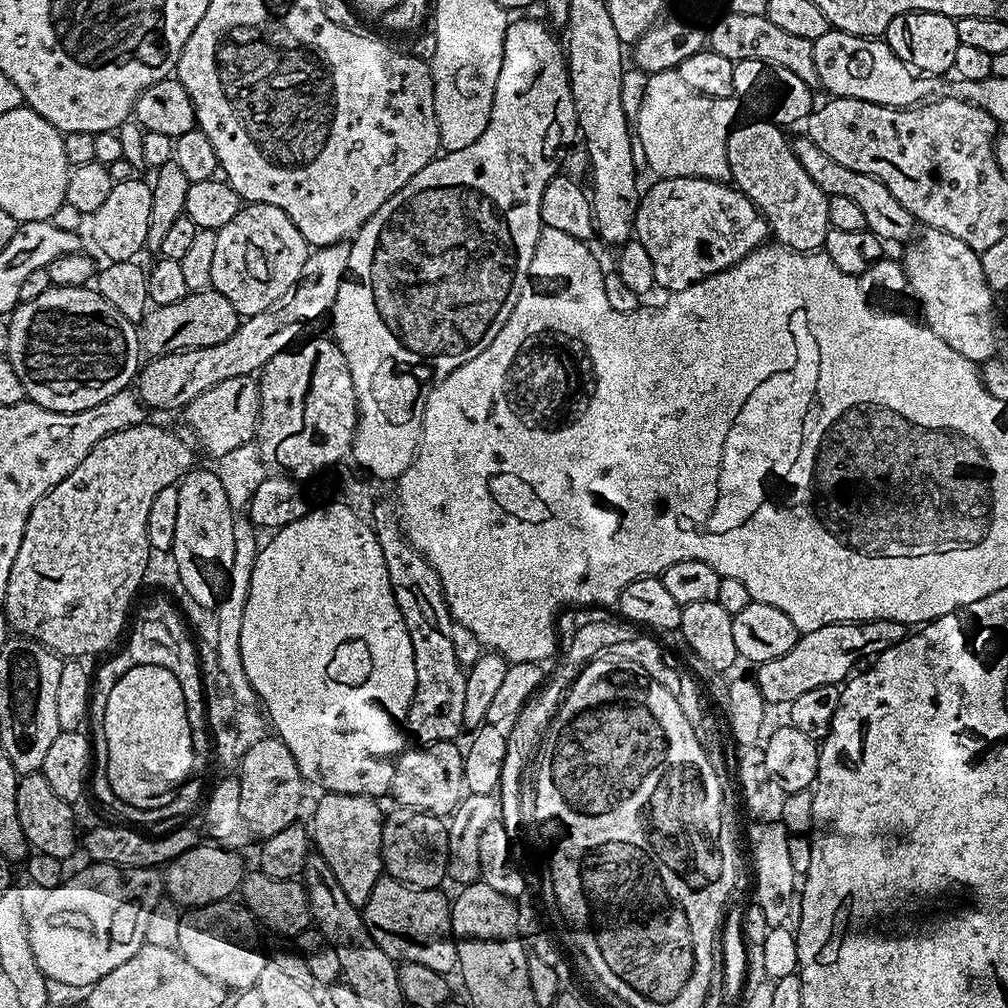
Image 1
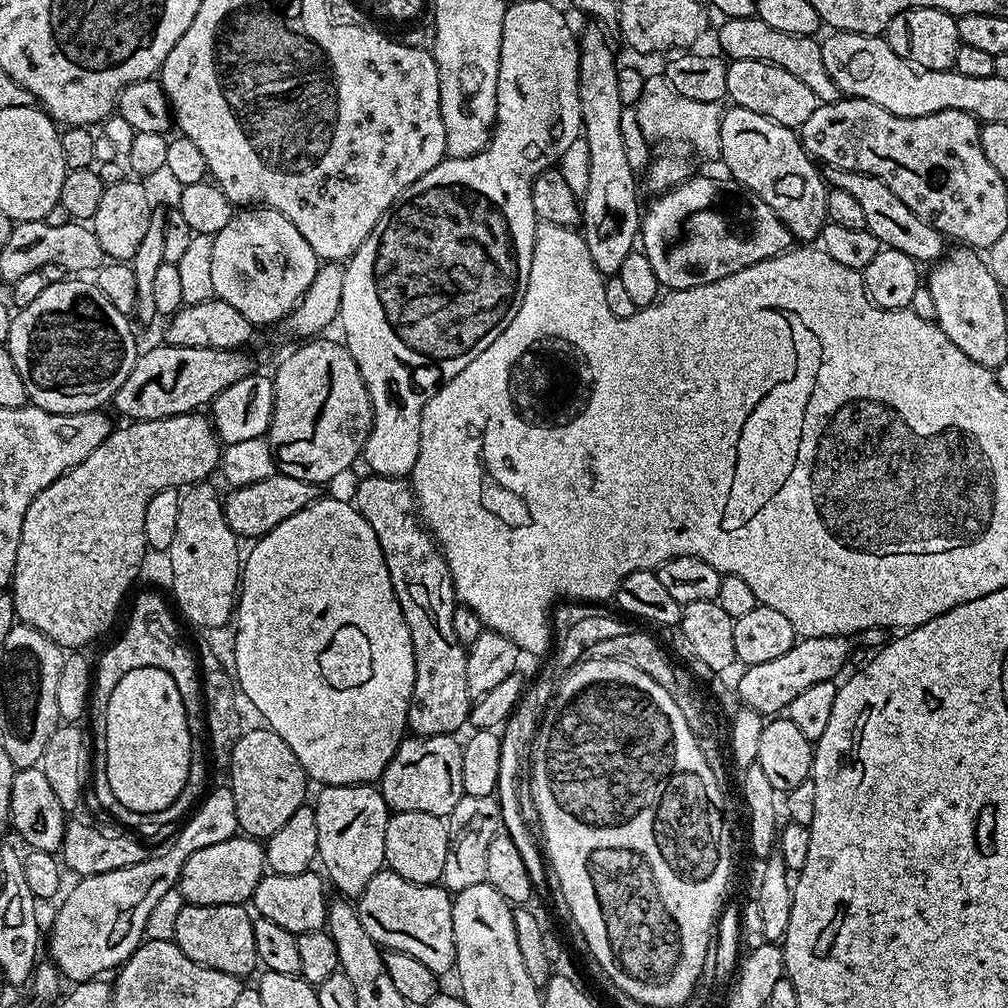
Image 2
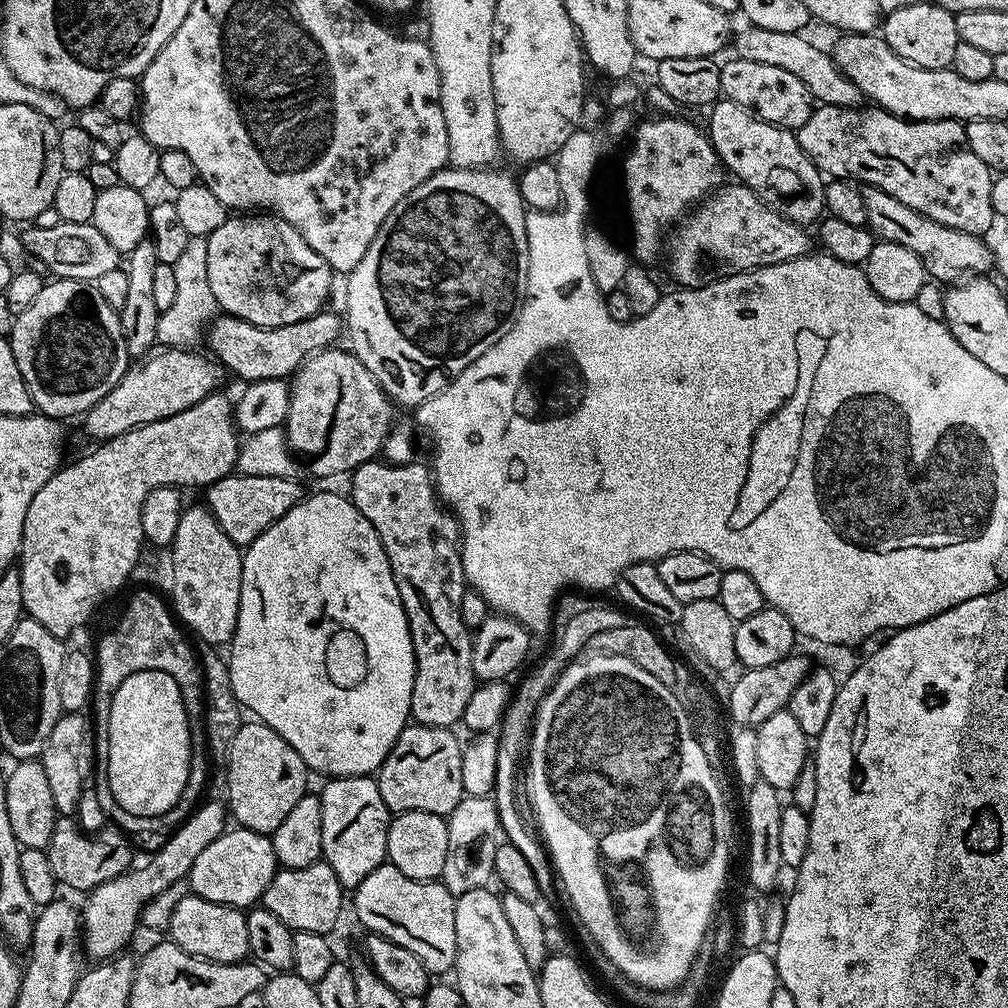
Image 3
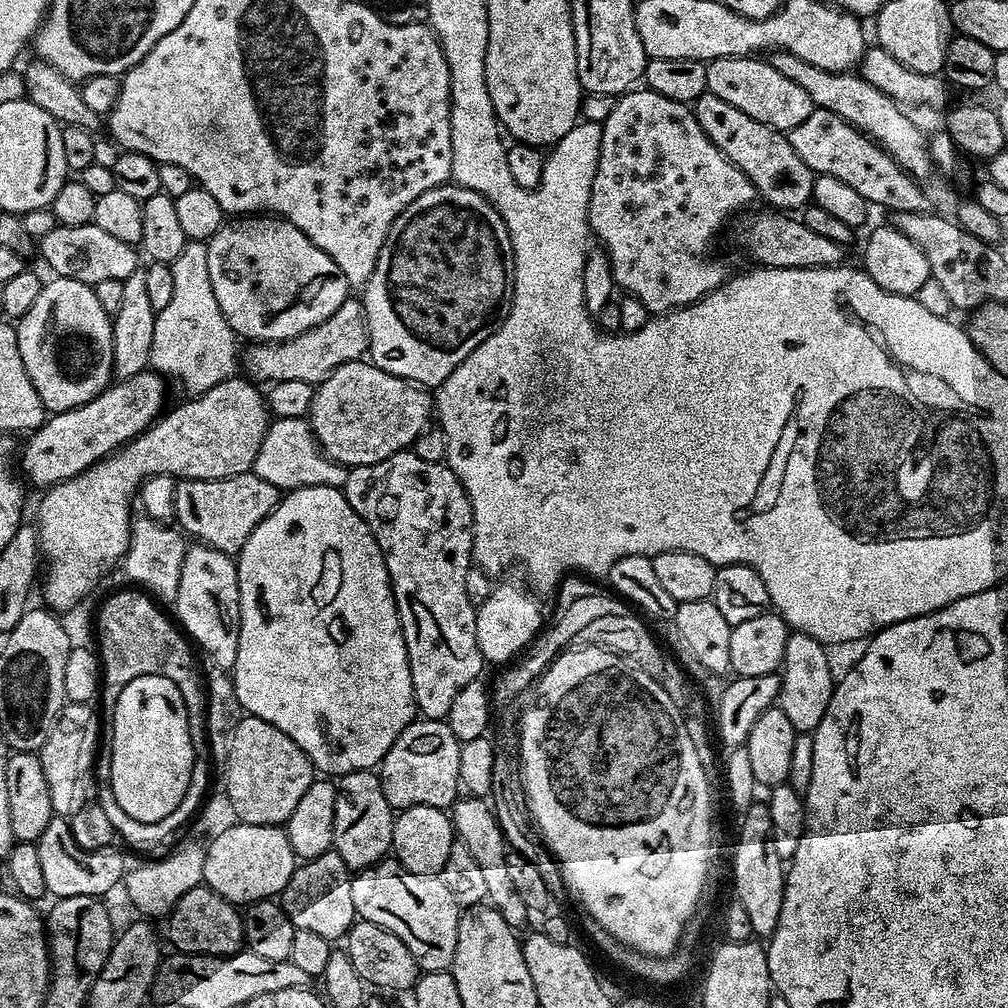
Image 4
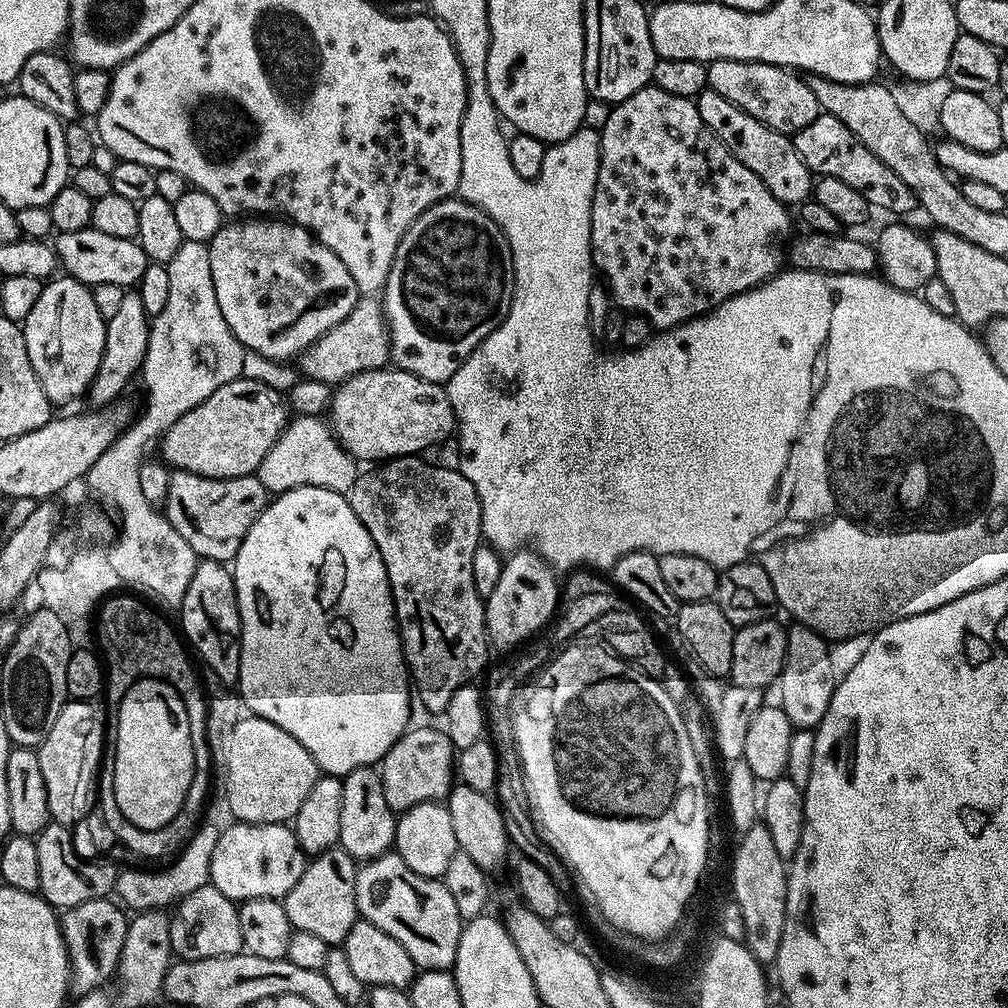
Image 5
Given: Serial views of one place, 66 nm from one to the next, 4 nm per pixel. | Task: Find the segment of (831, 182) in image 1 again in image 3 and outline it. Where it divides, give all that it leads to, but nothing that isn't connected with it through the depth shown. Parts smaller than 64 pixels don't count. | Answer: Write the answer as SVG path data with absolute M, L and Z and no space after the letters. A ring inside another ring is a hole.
M865 187L863 194L868 215L867 227L880 240L889 240L906 246L906 250L914 250L914 254L920 256L920 261L924 263L924 268L933 281L948 286L961 279L960 272L988 274L993 271L992 248L984 245L985 241L981 237L966 234L962 230L954 230L950 226L942 226L918 214L918 210L910 210L910 206L902 206L898 198L890 198L890 194L886 194L880 188Z

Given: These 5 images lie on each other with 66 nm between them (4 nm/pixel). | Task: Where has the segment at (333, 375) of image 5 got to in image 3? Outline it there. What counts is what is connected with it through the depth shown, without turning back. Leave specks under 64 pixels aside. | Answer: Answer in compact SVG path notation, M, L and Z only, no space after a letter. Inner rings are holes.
M316 310L309 320L289 319L286 326L281 328L263 328L262 326L254 326L250 322L246 322L237 316L220 314L211 321L210 327L206 332L206 340L209 340L212 353L215 359L219 361L225 369L228 368L236 376L241 376L244 382L253 380L283 380L291 377L302 367L310 357L318 352L323 352L325 348L331 348L337 343L336 340L340 336L340 320L332 312L320 312L324 310Z

